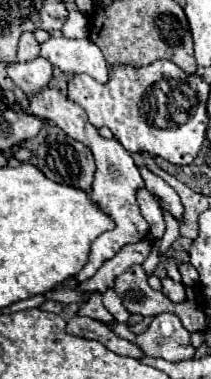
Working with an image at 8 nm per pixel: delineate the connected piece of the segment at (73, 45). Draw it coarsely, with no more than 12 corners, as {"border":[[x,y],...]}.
{"border":[[50,37],[40,55],[62,73],[110,77],[90,39]]}

